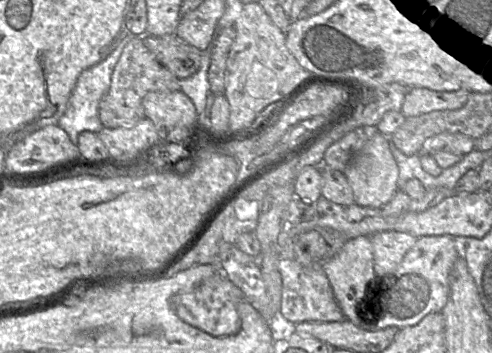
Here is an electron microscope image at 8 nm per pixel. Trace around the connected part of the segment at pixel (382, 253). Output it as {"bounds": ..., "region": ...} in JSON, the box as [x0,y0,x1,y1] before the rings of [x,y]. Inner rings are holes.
{"bounds":[370,231,416,276],"region":[[[384,231],[372,235],[370,241],[373,250],[373,270],[376,276],[392,275],[416,240],[416,237],[408,233],[397,231]]]}

